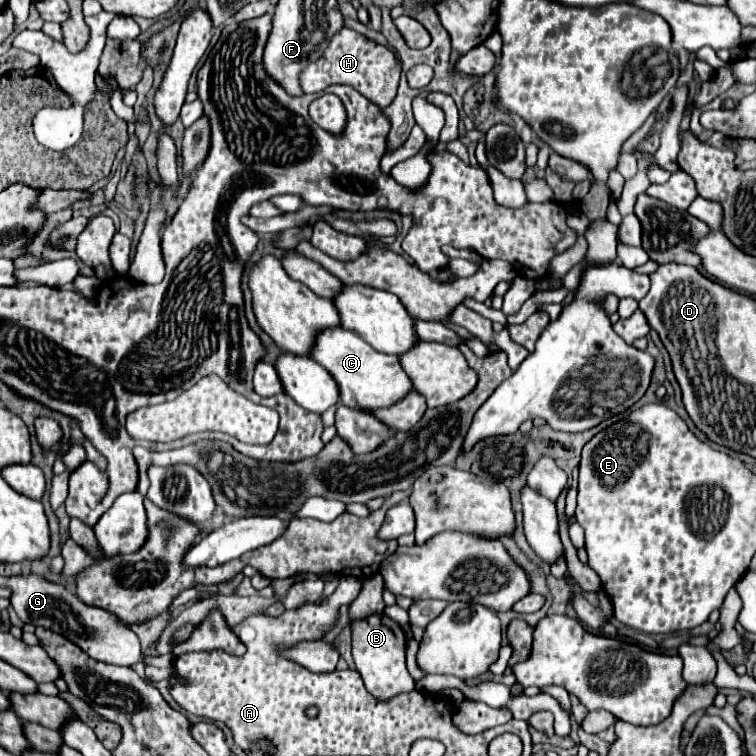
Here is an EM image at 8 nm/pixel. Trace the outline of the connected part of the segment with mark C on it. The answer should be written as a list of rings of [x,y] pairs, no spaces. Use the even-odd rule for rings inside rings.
[[[326,328],[318,332],[318,338],[314,340],[314,346],[310,350],[310,358],[314,358],[322,368],[328,370],[328,374],[336,380],[340,402],[350,408],[362,408],[362,410],[374,410],[382,406],[390,406],[402,396],[406,396],[412,386],[406,378],[406,372],[400,370],[396,356],[382,354],[374,348],[370,348],[362,338],[350,334],[344,328]]]

